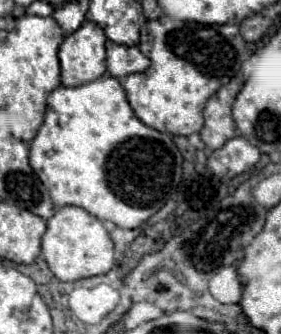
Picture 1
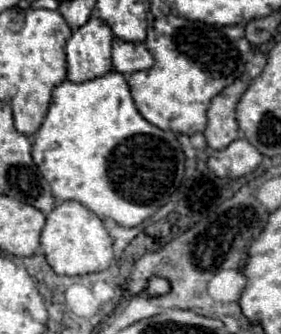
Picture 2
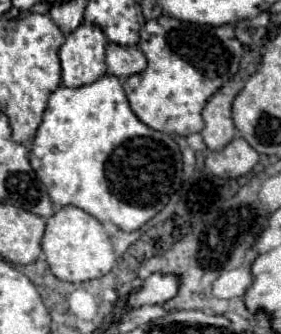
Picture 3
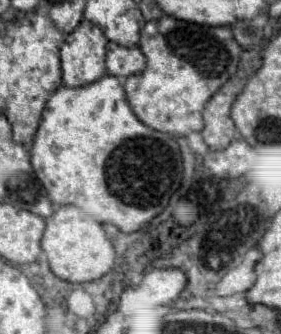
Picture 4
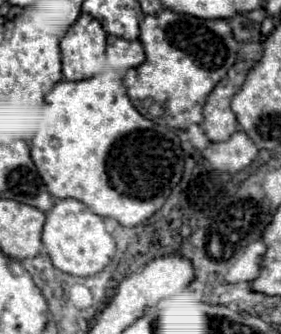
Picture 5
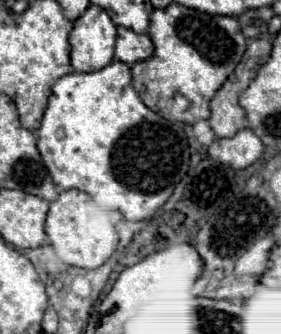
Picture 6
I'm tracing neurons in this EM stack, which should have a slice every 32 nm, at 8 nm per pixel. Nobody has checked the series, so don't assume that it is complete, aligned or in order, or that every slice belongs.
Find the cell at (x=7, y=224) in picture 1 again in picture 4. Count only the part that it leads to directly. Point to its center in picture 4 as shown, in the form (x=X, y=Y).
(x=15, y=233)

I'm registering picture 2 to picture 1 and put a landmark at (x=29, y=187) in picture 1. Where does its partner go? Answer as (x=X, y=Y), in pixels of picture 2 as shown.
(x=30, y=180)

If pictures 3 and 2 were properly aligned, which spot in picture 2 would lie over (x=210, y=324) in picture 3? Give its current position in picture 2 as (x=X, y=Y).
(x=206, y=324)

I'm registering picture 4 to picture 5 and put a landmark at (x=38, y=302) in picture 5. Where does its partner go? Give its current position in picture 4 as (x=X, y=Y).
(x=37, y=308)

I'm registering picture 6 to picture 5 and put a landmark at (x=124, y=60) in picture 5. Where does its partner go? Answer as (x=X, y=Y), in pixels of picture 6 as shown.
(x=132, y=53)

